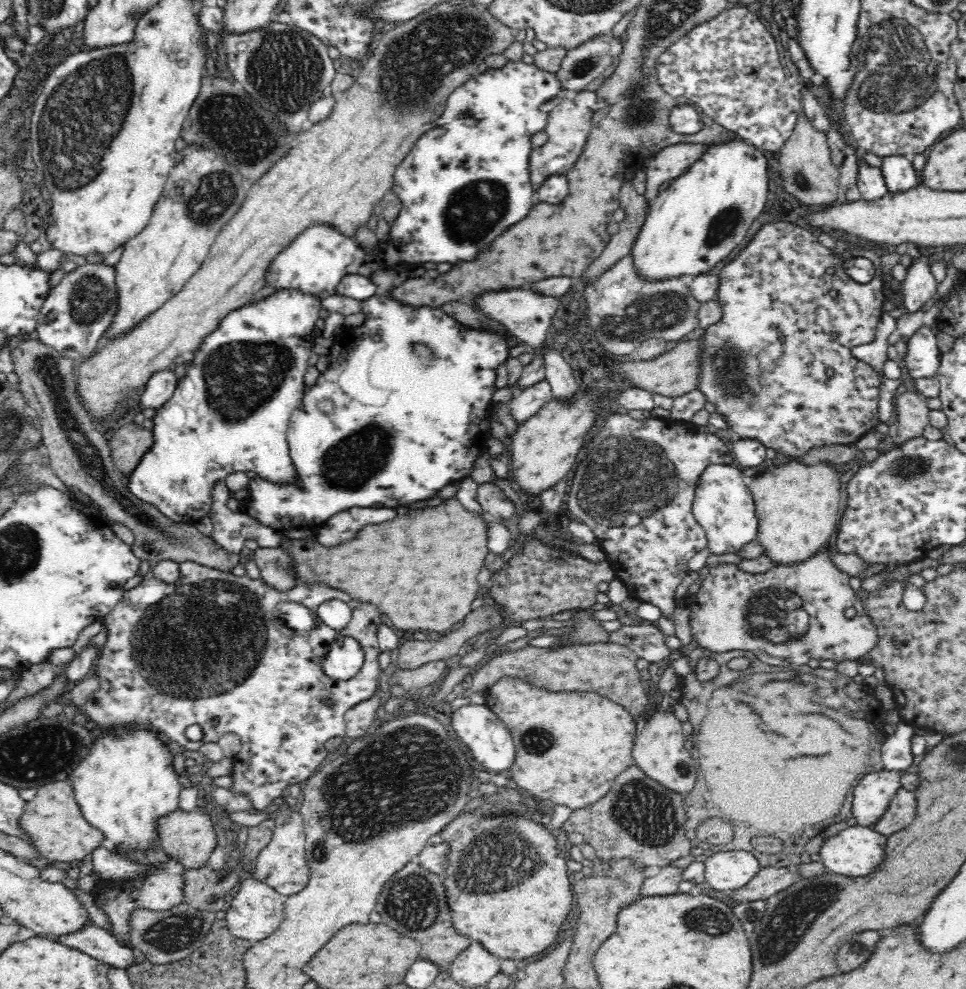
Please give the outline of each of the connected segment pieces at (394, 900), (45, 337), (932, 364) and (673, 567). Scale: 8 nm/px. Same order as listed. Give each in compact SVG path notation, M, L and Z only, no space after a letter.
M410 862L385 882L376 910L382 916L382 923L421 944L420 959L435 962L435 965L444 971L472 944L472 941L466 935L458 933L453 926L445 886L442 884L442 875L432 874L422 866Z
M103 259L77 266L63 276L46 297L36 316L34 336L56 349L62 357L79 363L98 350L102 336L112 324L118 312L118 287L115 265L105 264Z
M930 325L921 326L907 341L904 360L910 376L914 379L936 376L941 363L940 354L942 356Z
M626 411L607 417L591 440L570 484L568 510L578 523L592 529L596 542L614 567L616 578L628 586L630 595L636 596L641 603L656 606L663 616L672 620L678 604L676 588L690 572L688 562L707 546L704 530L692 512L698 481L712 464L736 465L733 454L724 439L692 423L652 416L636 420Z

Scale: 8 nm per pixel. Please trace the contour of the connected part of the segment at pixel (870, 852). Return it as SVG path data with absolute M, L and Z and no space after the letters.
M855 825L847 827L838 834L825 838L819 851L822 863L828 872L847 877L865 877L880 866L885 855L887 837L870 827Z

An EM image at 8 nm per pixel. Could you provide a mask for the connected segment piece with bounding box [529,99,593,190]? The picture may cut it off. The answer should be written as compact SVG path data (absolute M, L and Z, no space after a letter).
M569 99L564 100L564 104L558 106L558 108L564 108L564 112L562 110L558 112L558 110L554 110L553 108L552 112L548 112L547 124L543 128L546 134L548 134L547 143L540 148L534 148L530 155L530 182L536 190L540 188L540 185L549 176L553 174L565 174L573 166L585 149L586 141L592 130L591 119L593 118L593 113L590 109L586 107L578 108Z

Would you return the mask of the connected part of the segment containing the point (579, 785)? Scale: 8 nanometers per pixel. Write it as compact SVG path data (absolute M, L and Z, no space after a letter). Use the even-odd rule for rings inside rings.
M504 676L485 691L485 705L508 727L513 737L516 756L509 773L512 785L539 801L550 800L578 810L594 804L608 794L614 779L635 764L632 756L639 726L623 706L596 692L544 690L528 679Z

